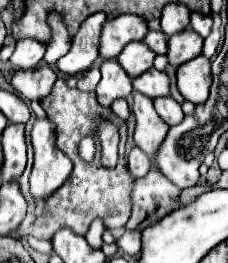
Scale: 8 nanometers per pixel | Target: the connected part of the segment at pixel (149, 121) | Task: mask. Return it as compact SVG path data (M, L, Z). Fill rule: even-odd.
M133 92L133 114L137 118L135 126L135 144L153 158L155 150L161 146L163 138L167 136L169 126L161 120L161 116L153 108L153 100L143 96L141 92Z

